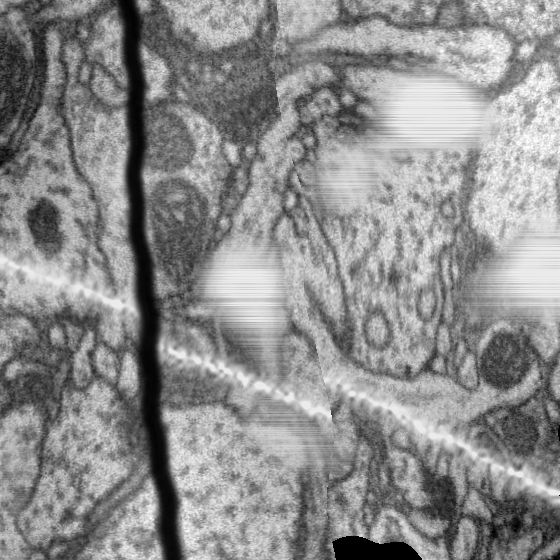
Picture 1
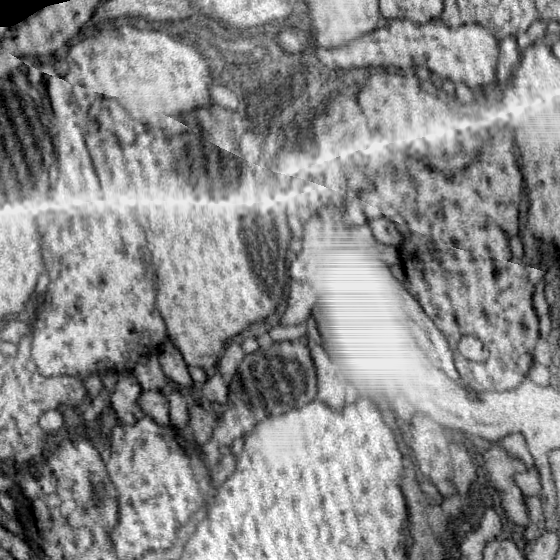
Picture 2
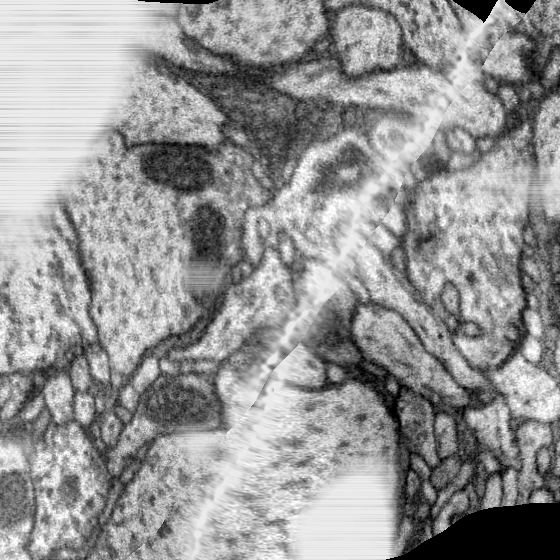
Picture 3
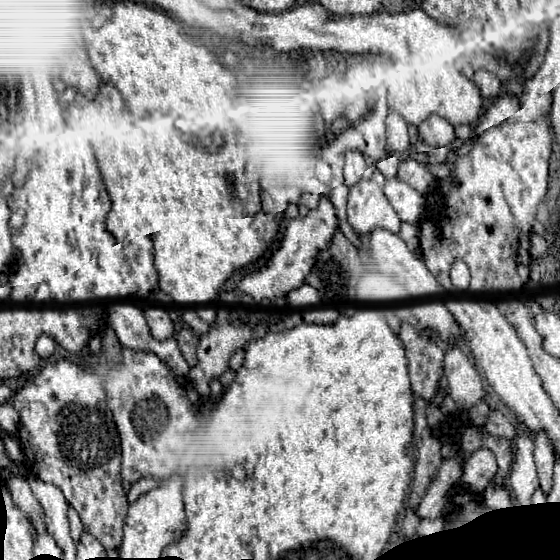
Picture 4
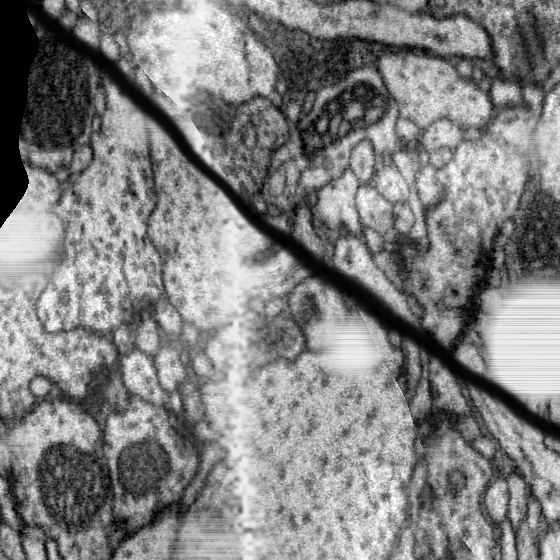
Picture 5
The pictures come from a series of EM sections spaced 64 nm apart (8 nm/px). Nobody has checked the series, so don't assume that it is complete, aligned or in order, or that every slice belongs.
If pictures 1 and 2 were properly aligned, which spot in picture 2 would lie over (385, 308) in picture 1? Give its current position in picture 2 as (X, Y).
(479, 336)

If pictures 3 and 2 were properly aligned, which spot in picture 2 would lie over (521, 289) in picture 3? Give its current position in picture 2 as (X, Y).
(530, 311)

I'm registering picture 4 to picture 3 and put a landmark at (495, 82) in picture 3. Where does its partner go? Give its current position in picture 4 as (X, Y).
(472, 63)

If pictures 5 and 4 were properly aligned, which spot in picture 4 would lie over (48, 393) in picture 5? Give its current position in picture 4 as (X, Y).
(49, 351)

